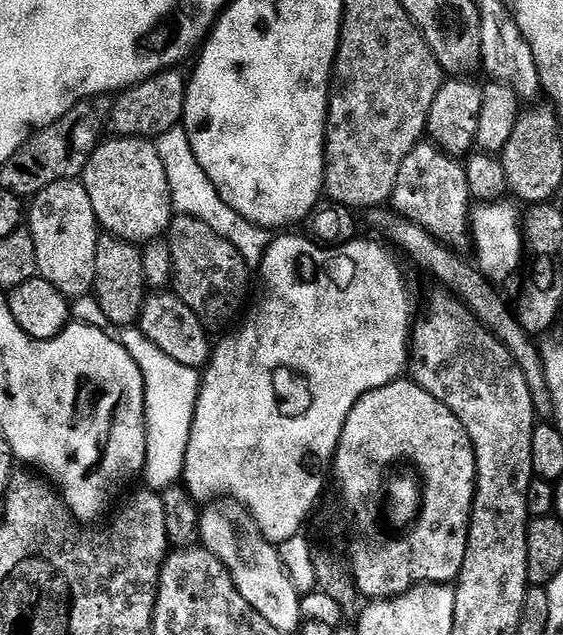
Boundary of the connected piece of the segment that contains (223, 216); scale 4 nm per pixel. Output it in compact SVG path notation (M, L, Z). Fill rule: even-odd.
M182 125L171 128L156 143L163 167L166 169L168 186L171 189L172 206L177 214L196 217L210 225L215 233L233 243L248 268L257 270L264 261L265 252L272 240L269 230L254 225L238 215L222 199L220 192L210 182L209 176L202 170L197 157L190 147L188 133Z

